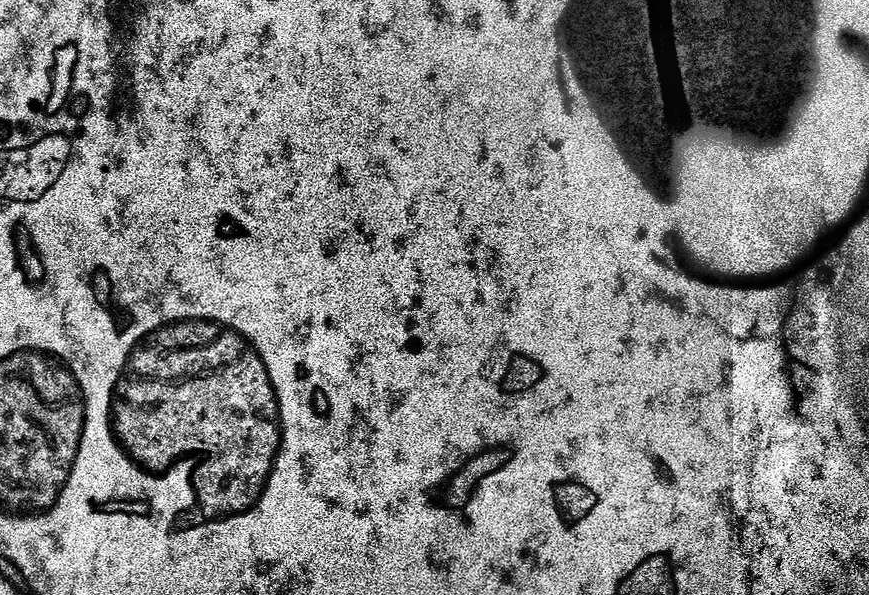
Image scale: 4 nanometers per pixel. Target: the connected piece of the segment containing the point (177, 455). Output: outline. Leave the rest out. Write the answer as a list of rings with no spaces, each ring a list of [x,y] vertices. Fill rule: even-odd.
[[[160,316],[156,328],[148,328],[132,340],[132,348],[124,352],[124,364],[108,388],[108,436],[136,472],[144,472],[152,480],[172,476],[172,472],[188,476],[188,508],[176,512],[180,516],[176,528],[180,528],[180,536],[188,536],[196,528],[228,524],[228,520],[252,516],[260,508],[260,500],[276,476],[280,452],[284,452],[284,404],[280,404],[272,368],[252,336],[244,336],[240,328],[212,320],[212,316]]]

